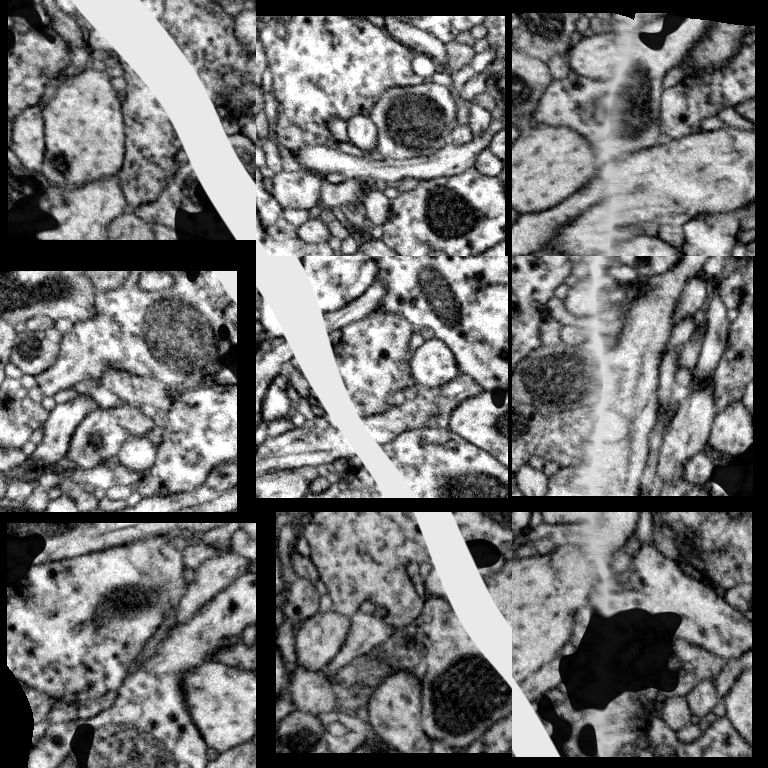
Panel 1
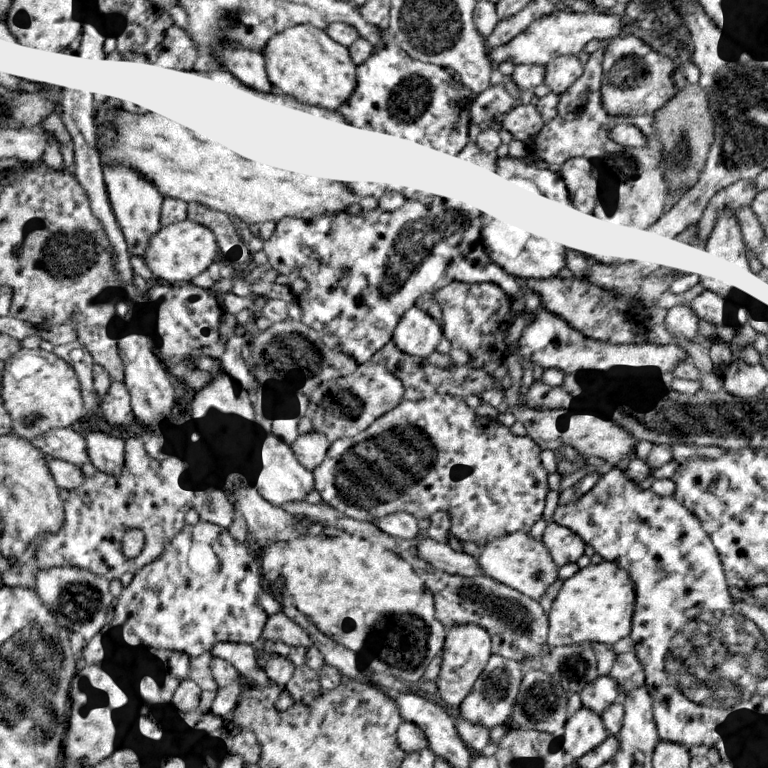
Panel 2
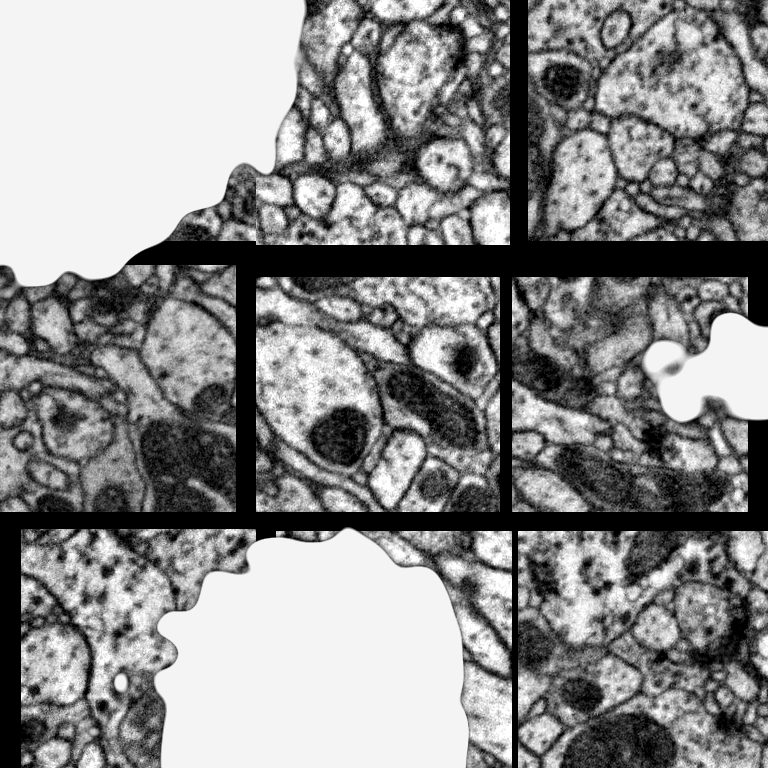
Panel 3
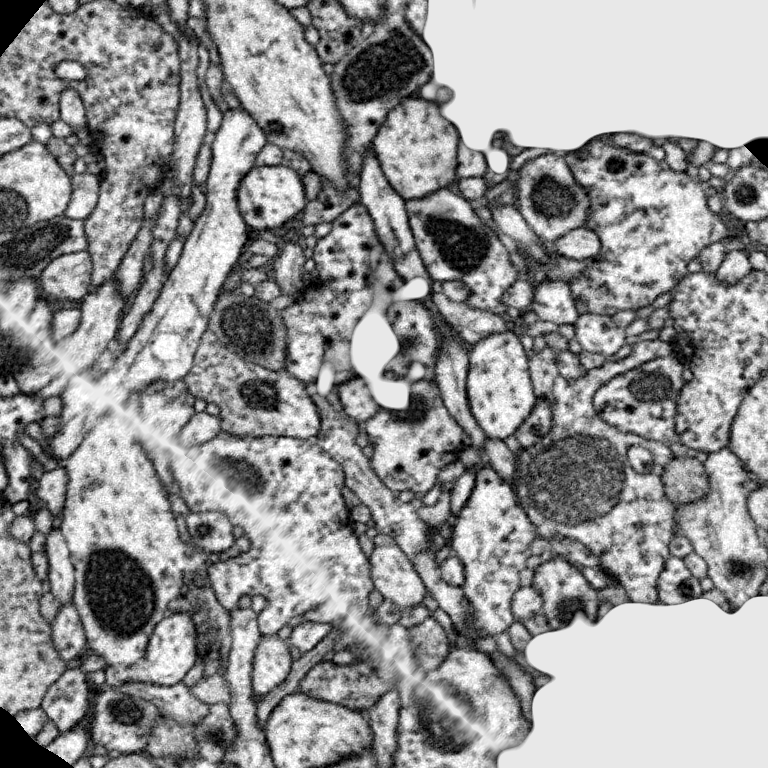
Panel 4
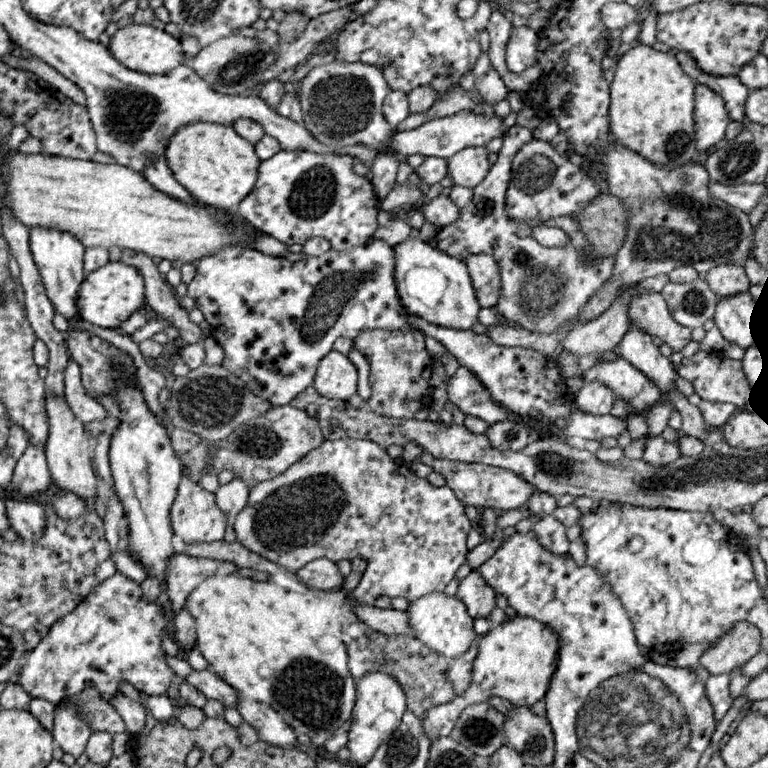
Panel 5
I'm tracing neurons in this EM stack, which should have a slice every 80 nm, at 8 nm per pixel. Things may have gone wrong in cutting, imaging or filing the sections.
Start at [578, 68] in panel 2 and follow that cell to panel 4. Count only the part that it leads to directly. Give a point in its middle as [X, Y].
[593, 332]

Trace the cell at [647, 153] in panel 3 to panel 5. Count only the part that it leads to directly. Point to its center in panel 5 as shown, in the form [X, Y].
[71, 733]

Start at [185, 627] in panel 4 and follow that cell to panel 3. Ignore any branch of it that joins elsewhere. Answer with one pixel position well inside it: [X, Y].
[400, 455]

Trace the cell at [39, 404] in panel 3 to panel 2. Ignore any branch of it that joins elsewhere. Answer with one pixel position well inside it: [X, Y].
[634, 80]

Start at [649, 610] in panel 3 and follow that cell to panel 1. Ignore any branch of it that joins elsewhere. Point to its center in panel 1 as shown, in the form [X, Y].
[435, 365]

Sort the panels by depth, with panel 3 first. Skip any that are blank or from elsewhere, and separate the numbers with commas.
3, 2, 5, 1, 4

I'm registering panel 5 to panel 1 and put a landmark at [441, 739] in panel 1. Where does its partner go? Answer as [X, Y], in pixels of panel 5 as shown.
[333, 734]

